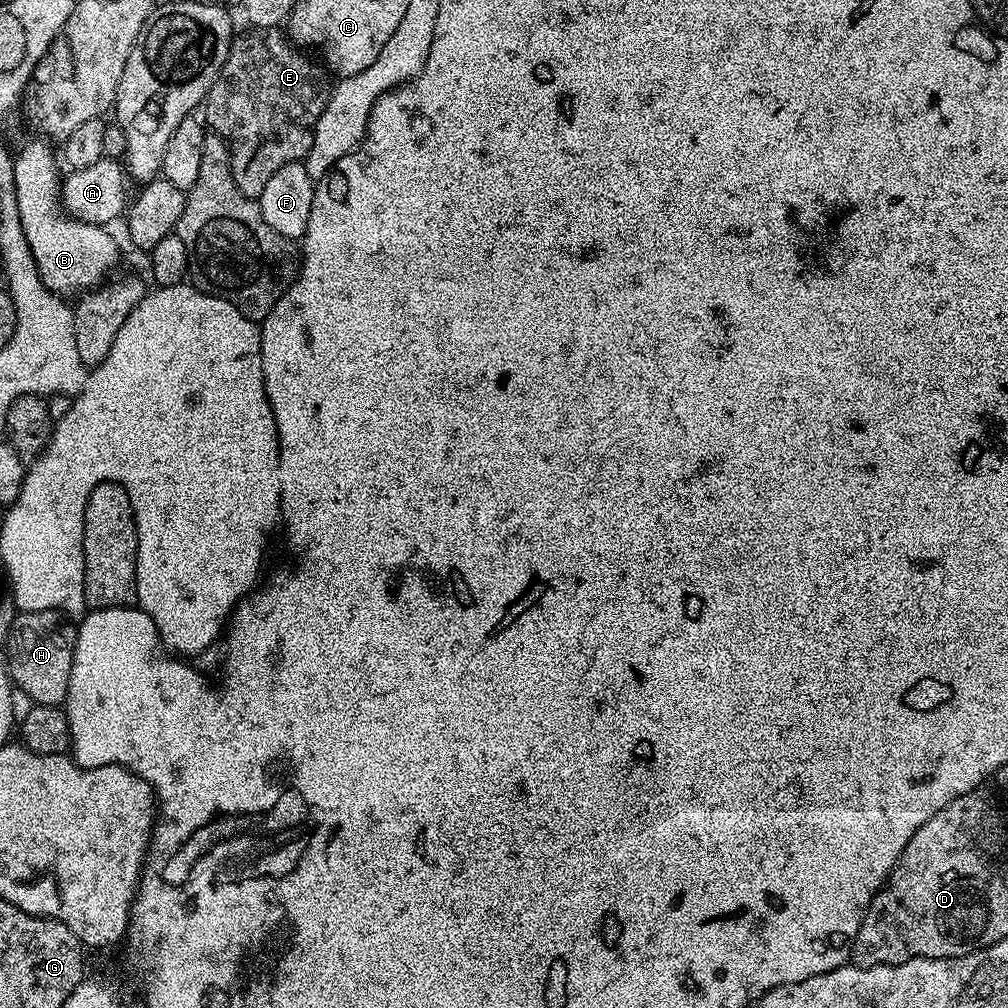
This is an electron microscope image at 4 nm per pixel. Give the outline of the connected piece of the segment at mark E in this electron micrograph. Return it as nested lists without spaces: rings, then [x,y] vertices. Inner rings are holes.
[[[280,28],[247,31],[233,39],[226,62],[208,91],[206,109],[210,128],[212,123],[211,131],[228,143],[228,150],[232,154],[232,173],[238,190],[246,198],[259,201],[262,190],[266,190],[266,182],[270,182],[277,170],[282,170],[282,166],[287,164],[303,161],[307,156],[312,145],[316,119],[324,109],[326,72],[315,59],[312,61],[307,56],[307,51],[294,46]]]

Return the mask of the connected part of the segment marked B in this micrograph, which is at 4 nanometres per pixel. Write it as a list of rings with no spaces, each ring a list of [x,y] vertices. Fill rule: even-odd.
[[[35,139],[26,141],[13,159],[22,233],[29,243],[37,272],[49,291],[61,298],[75,297],[105,283],[104,275],[115,266],[120,248],[107,227],[87,224],[65,213],[60,199],[62,172],[56,169],[57,153],[56,156],[52,153],[53,145],[47,139]]]

